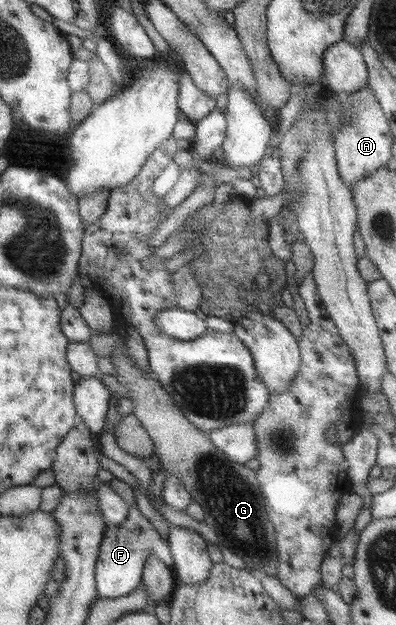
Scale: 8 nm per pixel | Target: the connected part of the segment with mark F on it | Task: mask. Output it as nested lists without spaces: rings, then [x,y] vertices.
[[[134,502],[129,507],[127,518],[117,526],[107,526],[104,539],[100,545],[98,561],[96,562],[95,578],[97,593],[102,598],[122,598],[132,593],[140,584],[146,560],[157,557],[162,563],[172,567],[173,557],[167,540],[162,539],[154,525],[145,517]]]

